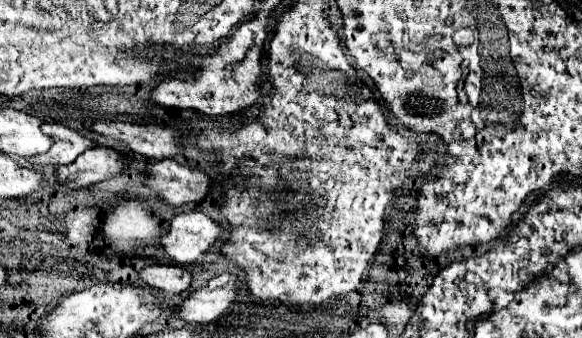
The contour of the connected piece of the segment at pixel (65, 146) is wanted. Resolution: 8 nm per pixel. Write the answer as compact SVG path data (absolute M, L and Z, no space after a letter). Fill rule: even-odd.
M44 123L42 133L48 135L54 141L50 151L46 151L46 163L48 165L56 165L56 167L58 165L68 165L80 153L94 147L94 143L88 141L86 137L82 137L78 131L68 129L60 123Z

